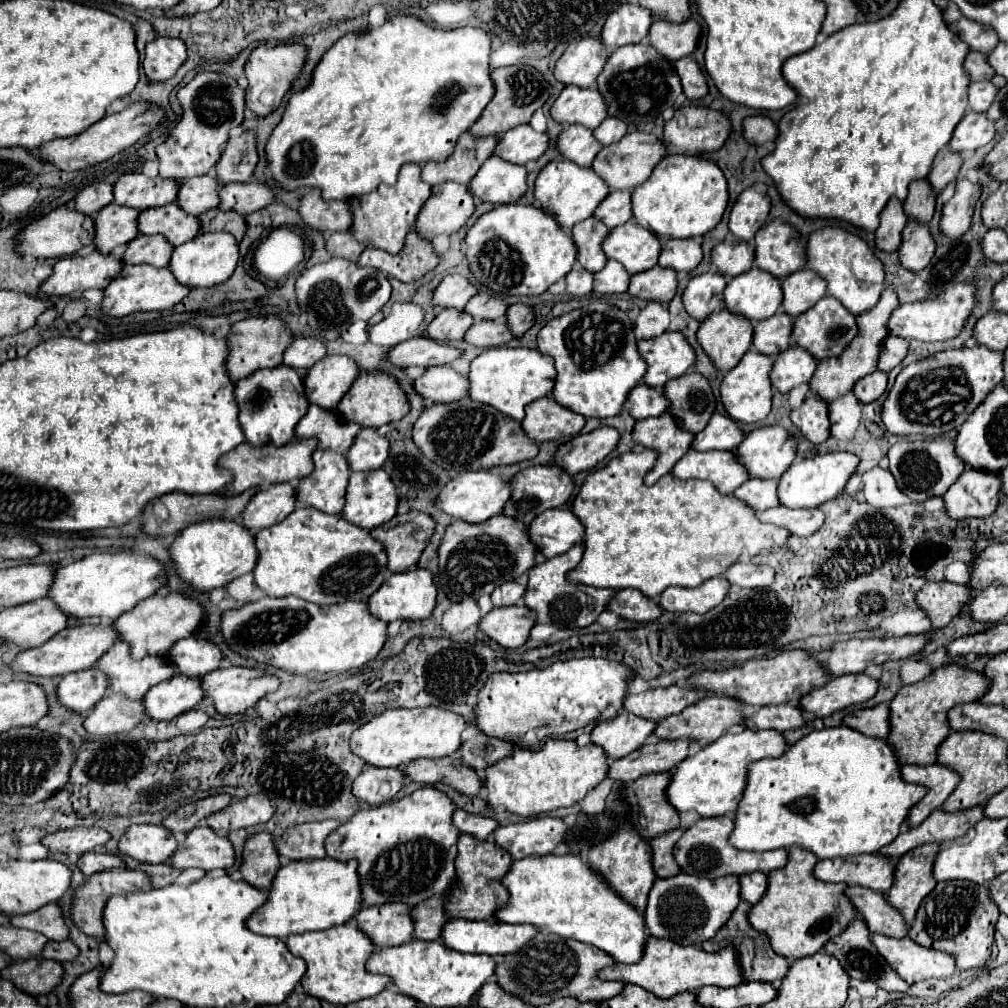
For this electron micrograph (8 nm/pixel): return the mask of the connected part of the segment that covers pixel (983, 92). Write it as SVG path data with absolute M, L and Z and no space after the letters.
M971 82L969 84L969 108L973 112L985 112L995 96L997 88L991 82Z

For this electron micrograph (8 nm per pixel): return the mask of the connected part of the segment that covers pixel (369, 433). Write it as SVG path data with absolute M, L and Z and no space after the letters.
M361 428L353 446L347 450L347 462L355 472L367 472L381 468L389 456L389 442L377 434L375 428Z

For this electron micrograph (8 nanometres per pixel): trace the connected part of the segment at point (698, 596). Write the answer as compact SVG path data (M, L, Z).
M711 578L697 588L671 586L659 596L659 606L665 612L695 612L705 614L715 608L729 592L729 582Z

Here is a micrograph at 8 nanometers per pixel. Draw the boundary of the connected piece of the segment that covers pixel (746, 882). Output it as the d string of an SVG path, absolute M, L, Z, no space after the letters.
M751 872L741 876L741 898L755 904L767 892L767 874Z

